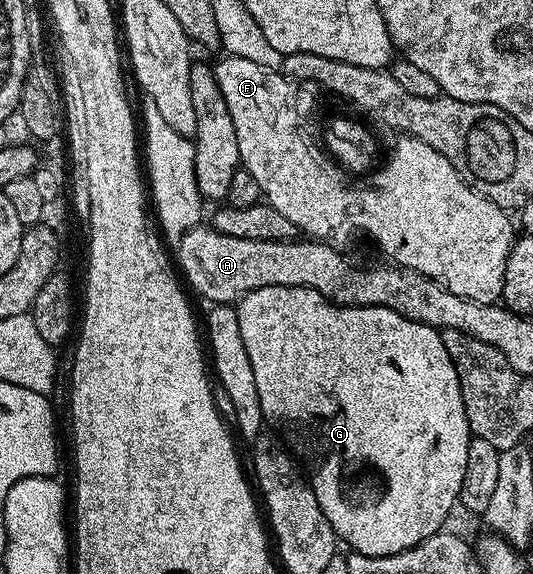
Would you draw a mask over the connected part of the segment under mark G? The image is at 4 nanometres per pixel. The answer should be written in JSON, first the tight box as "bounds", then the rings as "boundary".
{"bounds":[236,286,471,556],"boundary":[[[263,286],[259,290],[251,290],[241,297],[236,305],[238,314],[239,332],[242,334],[243,346],[251,360],[252,373],[255,374],[256,389],[259,394],[259,406],[262,408],[262,414],[266,421],[269,420],[282,432],[284,443],[291,449],[292,455],[307,469],[307,479],[311,483],[314,490],[315,498],[318,499],[319,508],[325,515],[327,522],[334,528],[336,539],[343,545],[350,544],[348,547],[359,554],[367,554],[368,556],[390,556],[391,554],[399,554],[411,550],[419,542],[423,542],[427,538],[431,538],[436,532],[442,531],[446,527],[445,519],[449,516],[453,504],[458,503],[461,487],[463,486],[463,474],[467,474],[467,446],[471,439],[467,414],[464,412],[463,394],[460,392],[459,374],[456,372],[455,362],[451,360],[450,354],[444,346],[441,332],[436,328],[427,326],[423,322],[415,322],[411,318],[407,318],[403,314],[399,314],[395,310],[387,310],[386,308],[347,308],[340,304],[335,304],[328,300],[321,292],[316,292],[313,288],[292,288],[291,286]]]}

